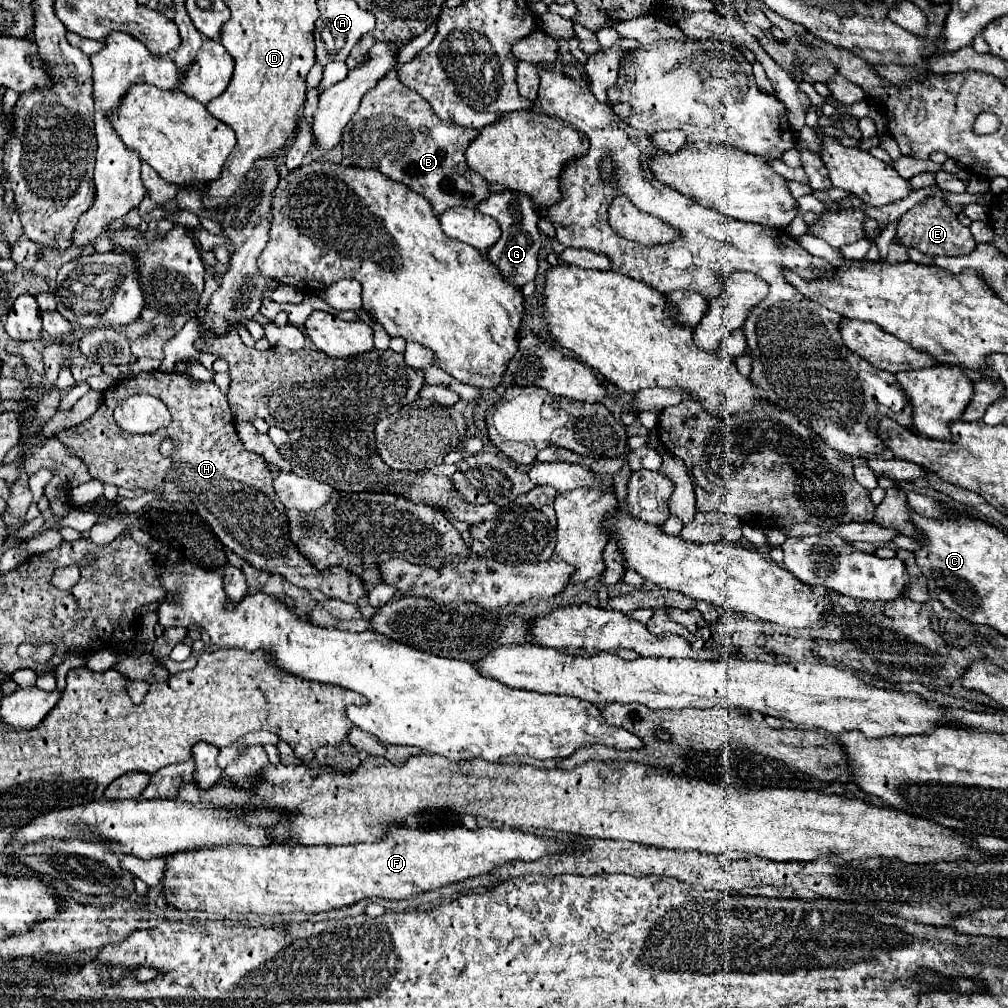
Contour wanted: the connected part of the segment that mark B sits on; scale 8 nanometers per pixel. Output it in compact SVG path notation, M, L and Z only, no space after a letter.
M396 70L388 72L360 102L360 108L350 118L342 136L344 158L350 166L372 168L394 182L406 184L422 194L436 214L454 206L476 208L490 194L488 182L468 168L464 152L480 130L466 128L454 122L444 122L430 110L430 104L404 88Z

